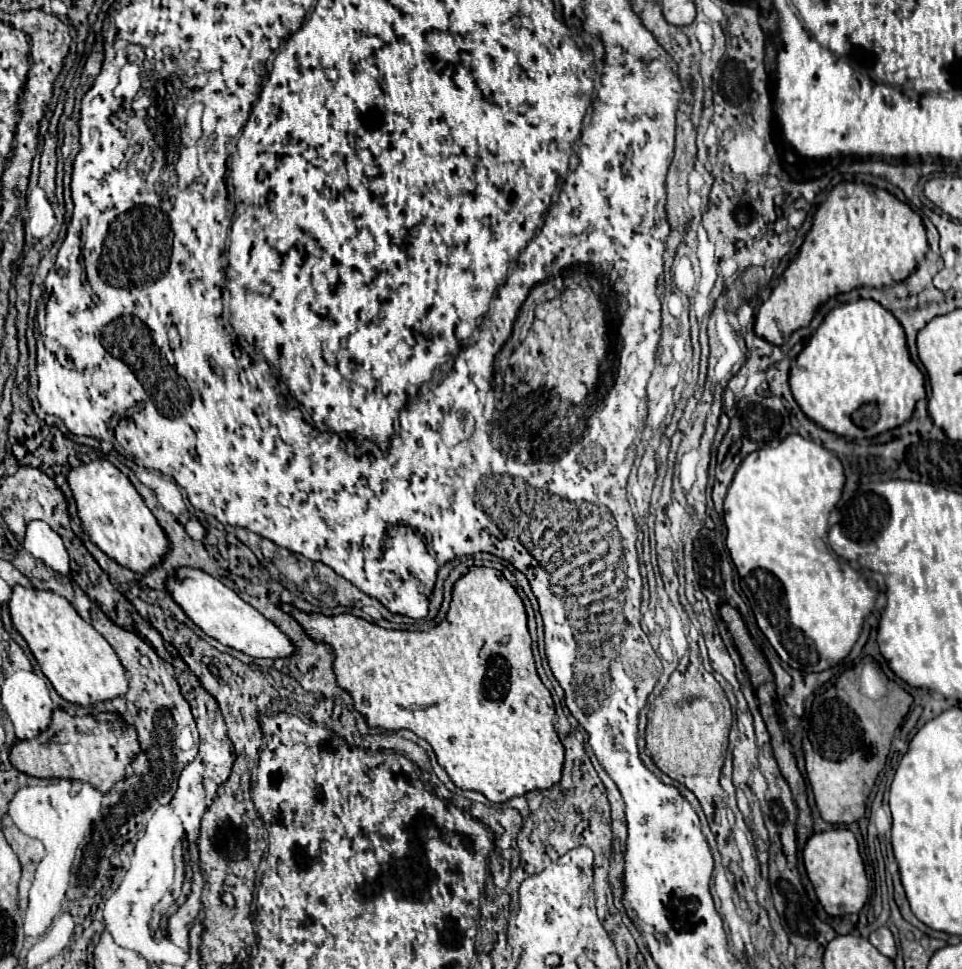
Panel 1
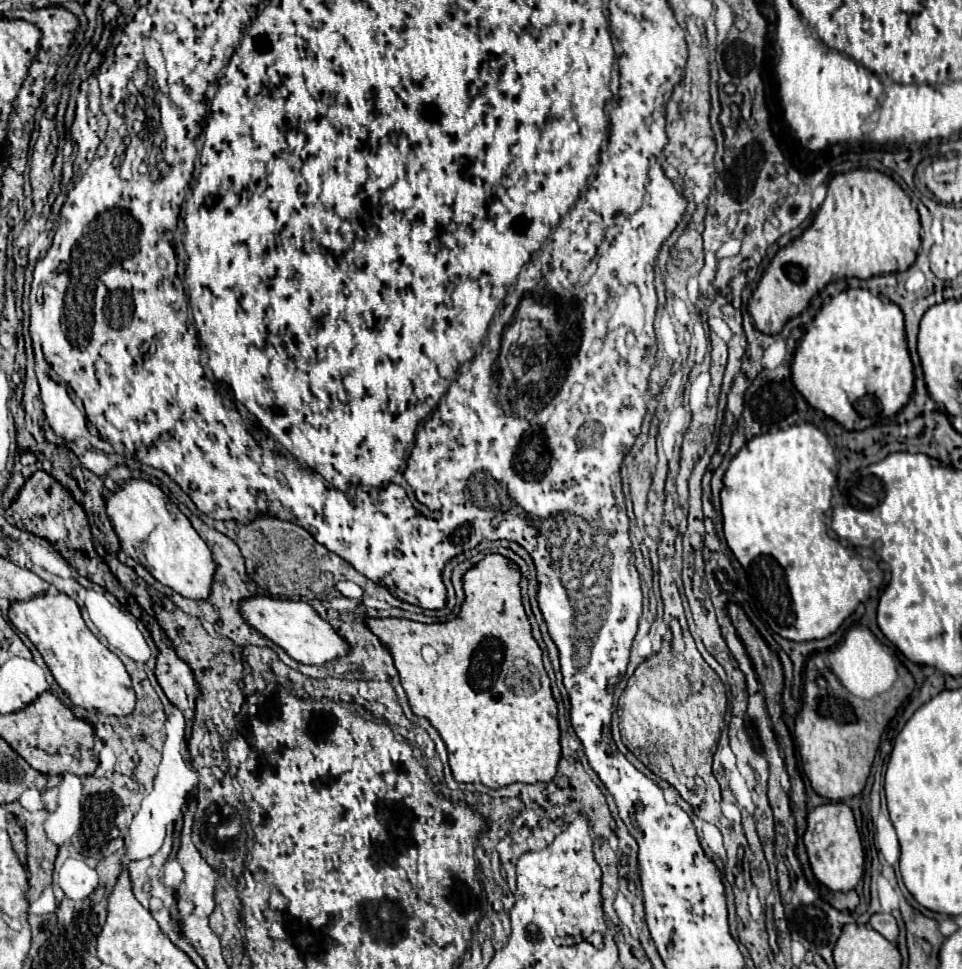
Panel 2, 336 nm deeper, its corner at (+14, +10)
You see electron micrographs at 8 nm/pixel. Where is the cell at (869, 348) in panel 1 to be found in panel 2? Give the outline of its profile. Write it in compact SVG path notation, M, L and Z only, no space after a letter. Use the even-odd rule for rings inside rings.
M864 288L832 296L802 336L790 370L806 402L846 430L864 430L892 418L906 406L914 388L902 310Z

